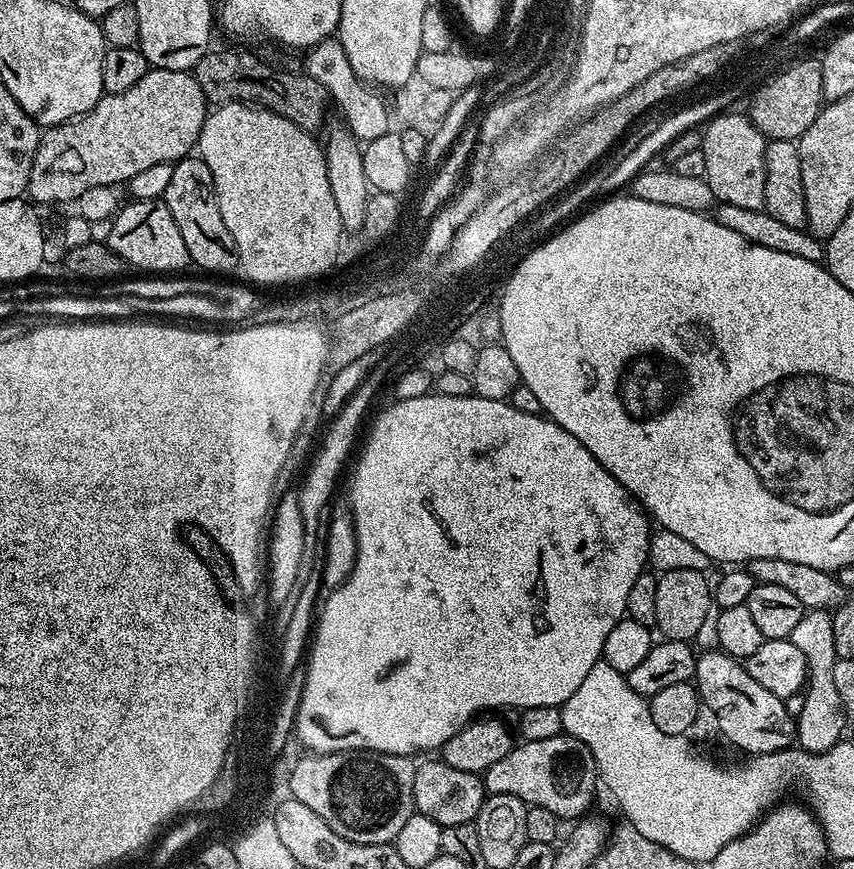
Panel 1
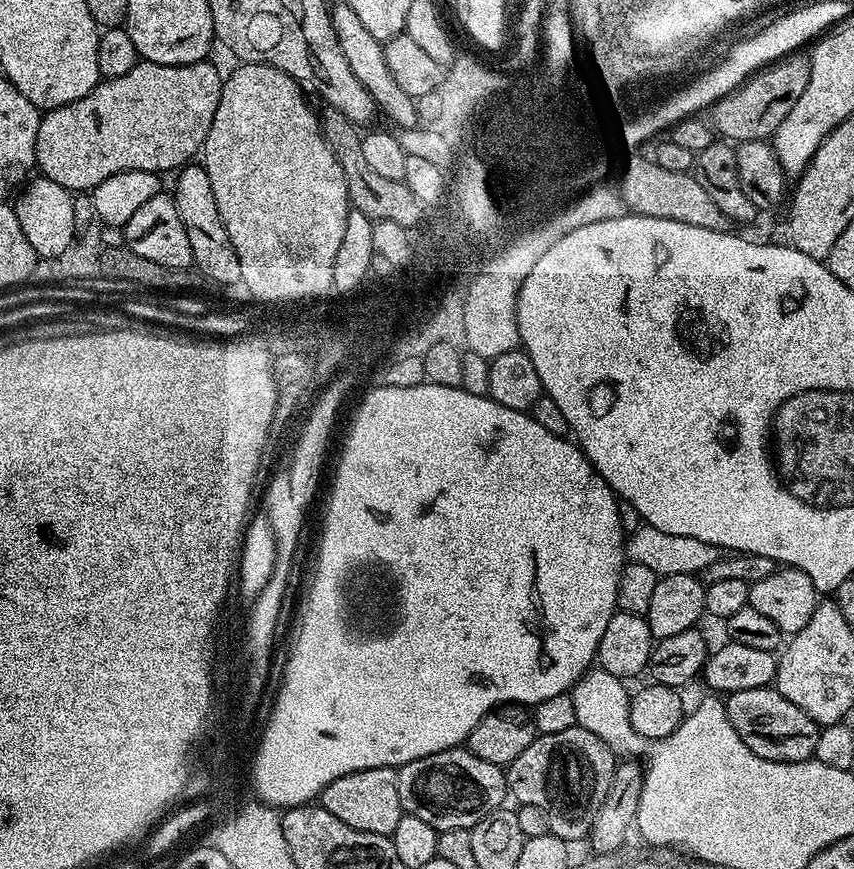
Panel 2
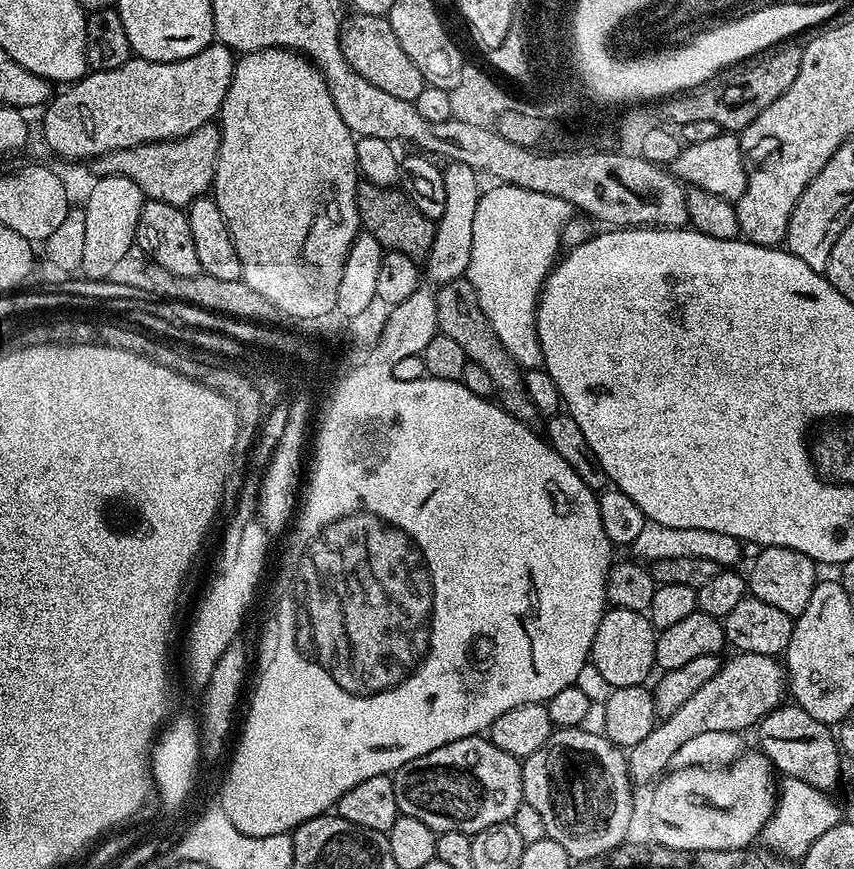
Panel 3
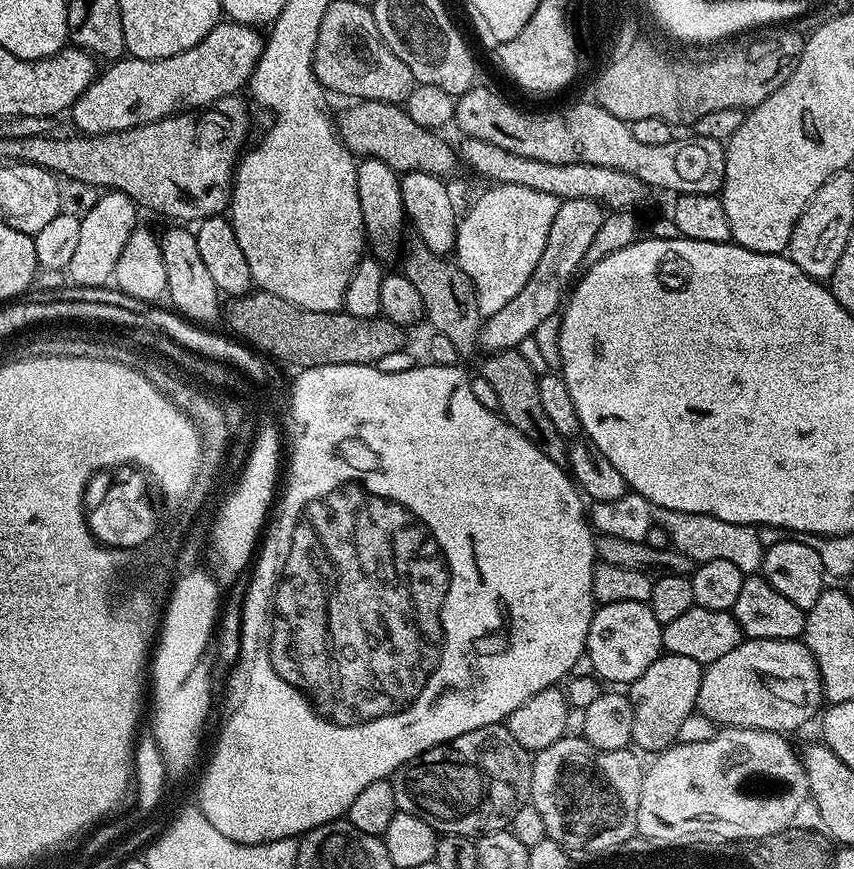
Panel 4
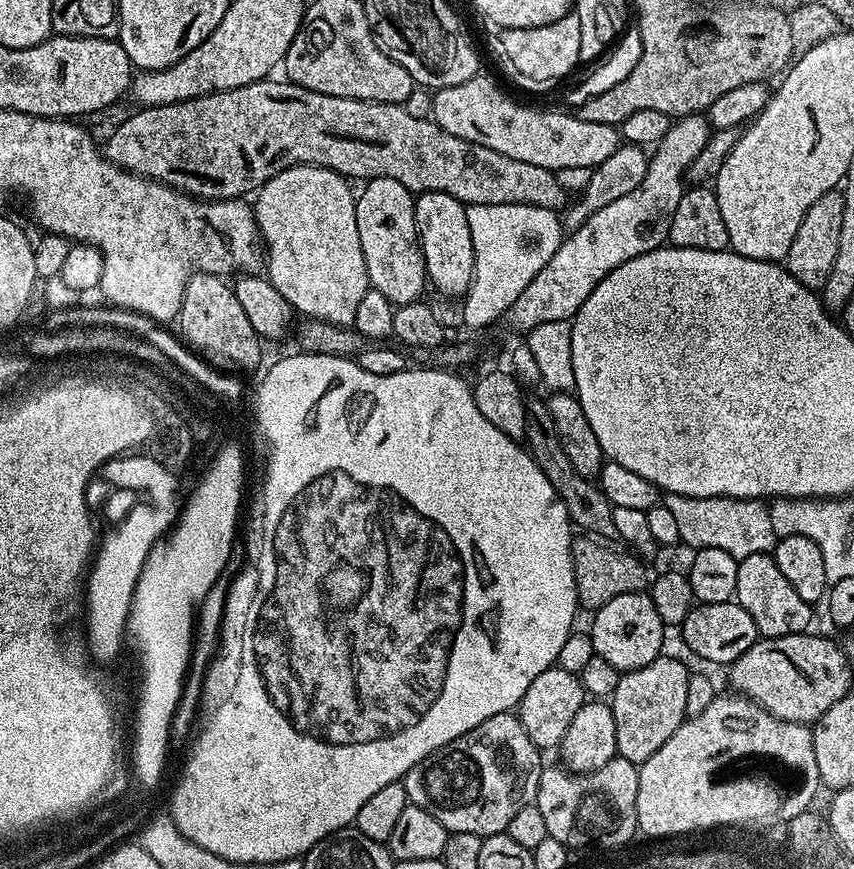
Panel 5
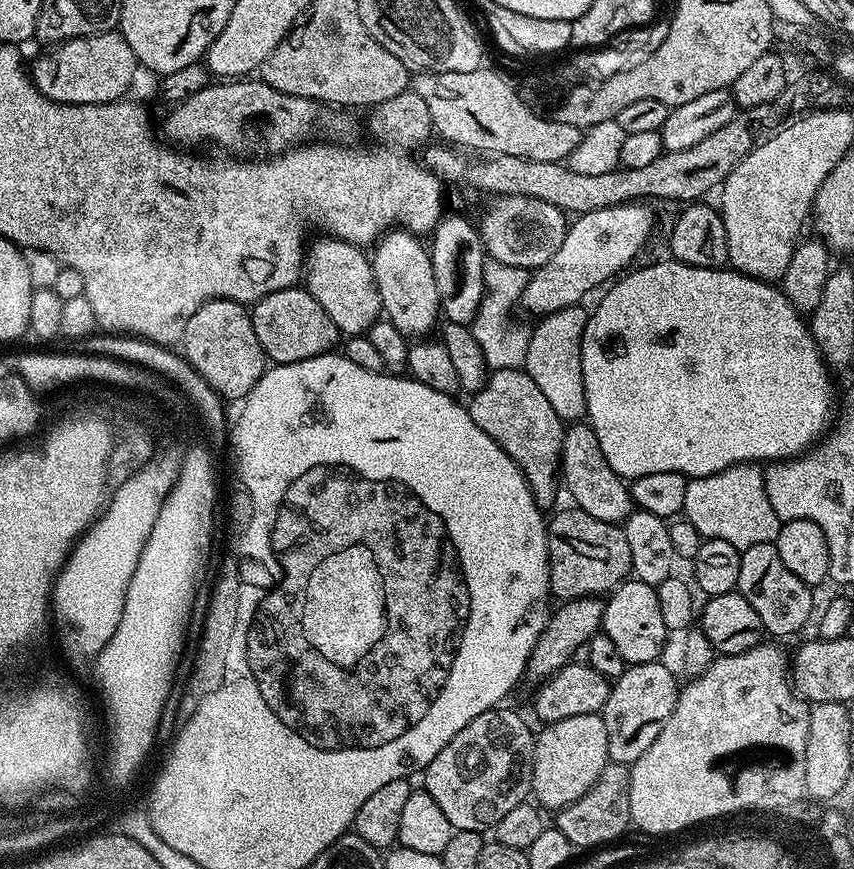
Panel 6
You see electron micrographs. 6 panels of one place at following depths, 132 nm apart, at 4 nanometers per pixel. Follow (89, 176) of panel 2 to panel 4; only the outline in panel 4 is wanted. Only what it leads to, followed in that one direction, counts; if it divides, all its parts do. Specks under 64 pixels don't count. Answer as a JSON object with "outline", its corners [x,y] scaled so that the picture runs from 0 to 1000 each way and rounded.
{"outline":[[[259,25],[249,30],[246,39],[237,44],[222,58],[204,62],[189,69],[167,69],[160,64],[142,67],[128,72],[126,78],[116,84],[105,100],[84,120],[82,135],[89,142],[88,151],[101,157],[118,157],[130,152],[152,150],[157,145],[171,145],[185,140],[192,133],[206,133],[211,129],[228,129],[231,124],[241,124],[261,110],[280,107],[295,91],[295,82],[309,56],[310,43],[304,41],[294,28]]]}

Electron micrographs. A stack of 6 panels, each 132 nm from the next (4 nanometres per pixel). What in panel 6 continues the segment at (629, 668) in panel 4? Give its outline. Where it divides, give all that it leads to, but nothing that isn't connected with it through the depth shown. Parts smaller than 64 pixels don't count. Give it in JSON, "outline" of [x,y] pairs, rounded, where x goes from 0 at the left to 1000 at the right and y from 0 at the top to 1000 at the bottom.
{"outline":[[[744,665],[732,667],[711,687],[705,727],[714,734],[714,739],[719,739],[719,745],[724,753],[728,753],[732,765],[773,759],[773,749],[776,748],[778,740],[785,735],[785,728],[780,716],[775,716],[775,702],[770,699],[767,675]]]}

